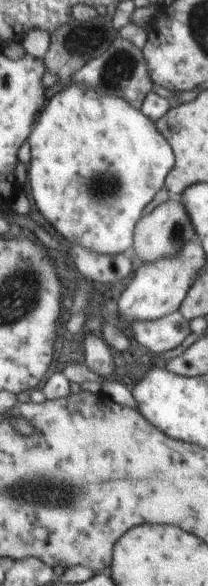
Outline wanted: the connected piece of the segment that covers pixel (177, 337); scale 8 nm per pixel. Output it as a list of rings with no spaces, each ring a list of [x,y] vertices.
[[[179,310],[159,319],[132,321],[129,327],[131,338],[146,346],[154,356],[180,346],[191,333],[189,320]]]

